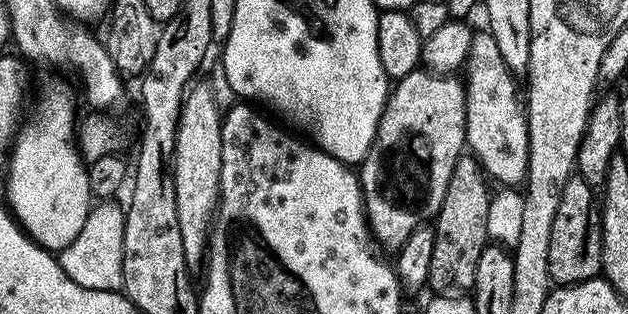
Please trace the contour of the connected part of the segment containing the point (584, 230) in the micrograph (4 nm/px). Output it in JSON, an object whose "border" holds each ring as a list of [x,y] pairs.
{"border":[[[577,172],[570,175],[560,192],[560,204],[552,219],[552,238],[548,240],[548,272],[551,283],[571,286],[602,273],[602,216],[596,209],[596,190]]]}

